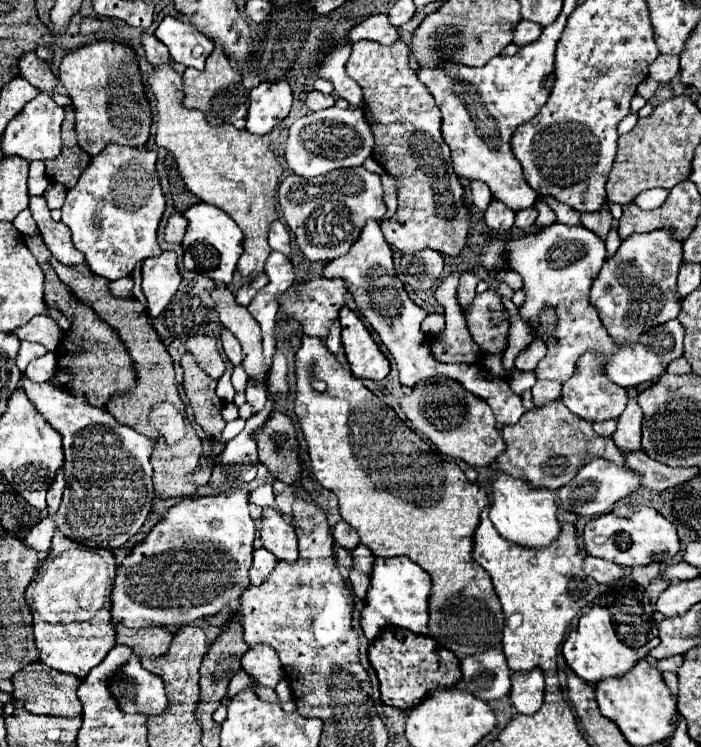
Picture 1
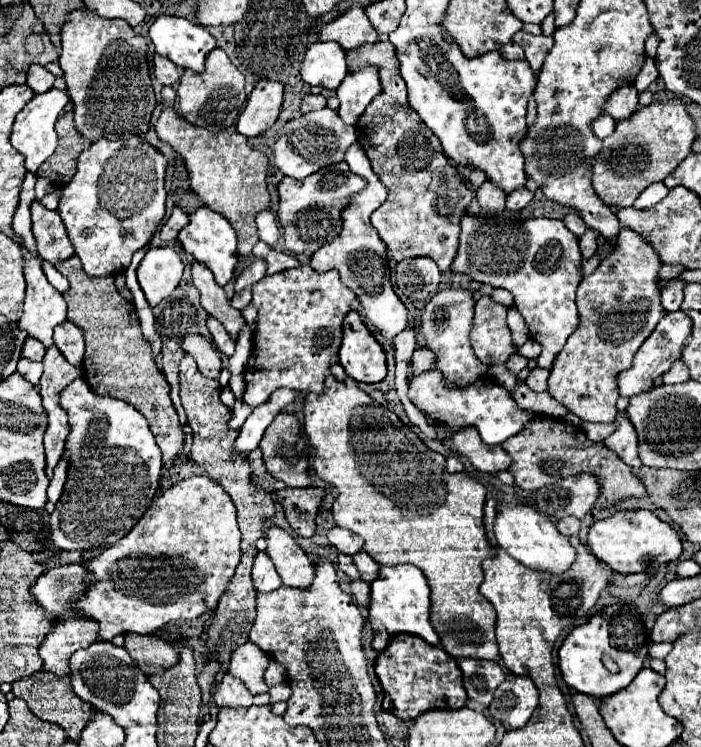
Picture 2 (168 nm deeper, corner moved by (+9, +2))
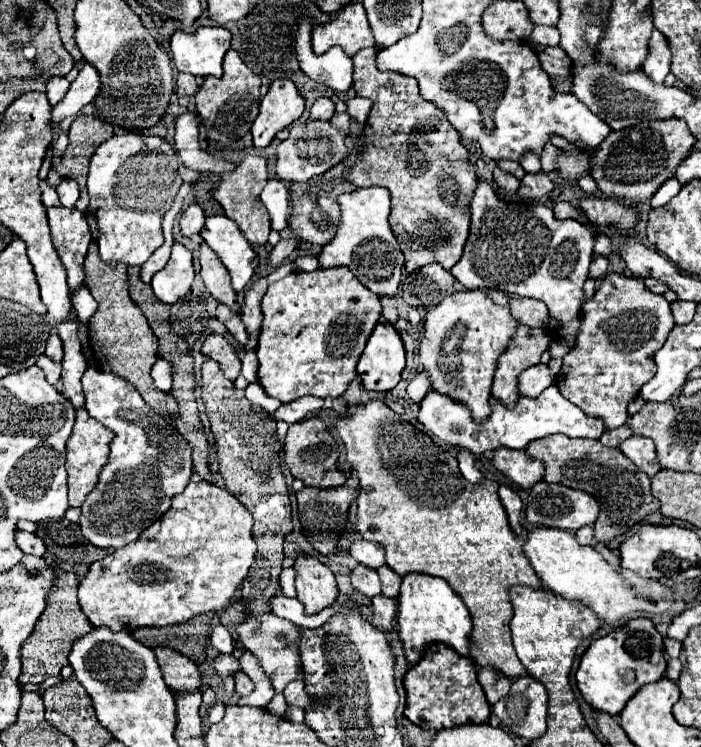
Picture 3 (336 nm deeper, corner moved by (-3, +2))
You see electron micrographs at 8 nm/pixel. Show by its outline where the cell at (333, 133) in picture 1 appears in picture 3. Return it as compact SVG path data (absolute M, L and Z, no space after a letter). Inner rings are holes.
M314 119L308 123L294 123L290 129L290 137L278 145L276 175L284 181L308 181L344 161L346 155L348 155L346 135L344 131L336 129L332 121Z

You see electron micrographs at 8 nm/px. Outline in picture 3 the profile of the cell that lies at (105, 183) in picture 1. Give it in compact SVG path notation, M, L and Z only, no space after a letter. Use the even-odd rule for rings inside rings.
M118 133L114 137L110 137L108 141L104 141L96 153L90 157L90 169L88 169L88 193L90 193L90 205L86 209L86 221L90 225L90 233L92 233L92 239L98 243L98 251L100 251L100 259L114 267L118 263L124 263L124 265L142 265L148 261L148 257L162 245L162 217L164 213L172 207L172 201L174 197L178 195L178 189L182 187L182 177L178 175L178 159L176 159L176 153L174 151L168 151L168 153L162 153L162 151L146 151L150 145L144 145L144 137L140 135L134 135L134 133Z

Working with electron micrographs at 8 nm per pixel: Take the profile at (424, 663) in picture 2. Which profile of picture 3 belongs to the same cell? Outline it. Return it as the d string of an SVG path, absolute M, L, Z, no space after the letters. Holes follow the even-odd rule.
M444 643L426 647L422 659L404 675L406 709L404 715L418 727L438 731L462 723L488 723L490 705L476 679L476 665L470 657L456 653Z

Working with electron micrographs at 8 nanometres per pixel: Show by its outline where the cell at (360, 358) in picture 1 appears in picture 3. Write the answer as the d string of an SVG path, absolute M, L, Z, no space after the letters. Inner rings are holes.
M380 319L358 361L358 375L366 389L390 391L398 385L404 369L404 345L398 331Z

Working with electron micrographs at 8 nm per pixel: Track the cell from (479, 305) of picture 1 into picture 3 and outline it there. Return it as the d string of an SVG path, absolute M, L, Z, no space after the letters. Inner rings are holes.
M518 325L510 345L498 359L492 395L504 401L504 405L512 407L520 397L516 389L516 377L524 369L540 363L540 355L546 351L550 341L552 339L548 337L546 329L530 329L526 325Z

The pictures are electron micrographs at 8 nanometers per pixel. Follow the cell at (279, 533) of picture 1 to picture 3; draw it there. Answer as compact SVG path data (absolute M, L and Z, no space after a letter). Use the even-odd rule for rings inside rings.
M300 553L294 557L296 591L298 601L304 603L306 613L314 615L324 607L330 607L338 599L338 587L334 573L314 555Z

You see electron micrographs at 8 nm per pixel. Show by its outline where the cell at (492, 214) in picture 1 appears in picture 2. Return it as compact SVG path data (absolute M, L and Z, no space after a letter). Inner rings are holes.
M486 181L484 185L480 185L480 189L476 191L476 197L478 197L482 209L486 209L486 211L500 213L504 209L506 193L502 189L496 189L496 185L492 185L490 181Z

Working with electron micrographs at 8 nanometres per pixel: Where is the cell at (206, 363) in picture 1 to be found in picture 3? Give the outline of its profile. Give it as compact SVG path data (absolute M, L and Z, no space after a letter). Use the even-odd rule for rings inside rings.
M208 335L202 345L202 353L214 359L228 379L234 381L240 375L240 359L236 349L222 335Z

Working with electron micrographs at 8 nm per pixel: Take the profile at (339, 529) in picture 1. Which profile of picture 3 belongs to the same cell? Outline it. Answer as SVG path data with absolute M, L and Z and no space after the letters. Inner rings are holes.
M356 539L350 545L350 555L358 561L364 563L366 567L378 569L380 565L384 565L384 547L376 545L374 541L366 541L366 539Z

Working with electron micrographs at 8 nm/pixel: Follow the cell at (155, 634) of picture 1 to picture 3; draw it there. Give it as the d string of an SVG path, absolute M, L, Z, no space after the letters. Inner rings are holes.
M154 647L162 677L172 691L196 691L202 687L196 663L168 647Z

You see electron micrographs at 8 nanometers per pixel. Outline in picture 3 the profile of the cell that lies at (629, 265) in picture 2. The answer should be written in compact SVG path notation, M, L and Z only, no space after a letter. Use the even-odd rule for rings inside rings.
M608 273L594 297L582 305L582 329L556 377L560 393L586 415L600 419L606 429L624 425L628 421L626 407L656 373L654 353L664 345L674 325L670 303L664 295L648 291L642 277Z

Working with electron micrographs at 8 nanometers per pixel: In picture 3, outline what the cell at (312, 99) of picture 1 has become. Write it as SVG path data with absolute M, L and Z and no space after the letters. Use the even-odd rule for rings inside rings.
M320 97L314 101L310 109L310 119L332 119L334 115L334 103L328 97Z

